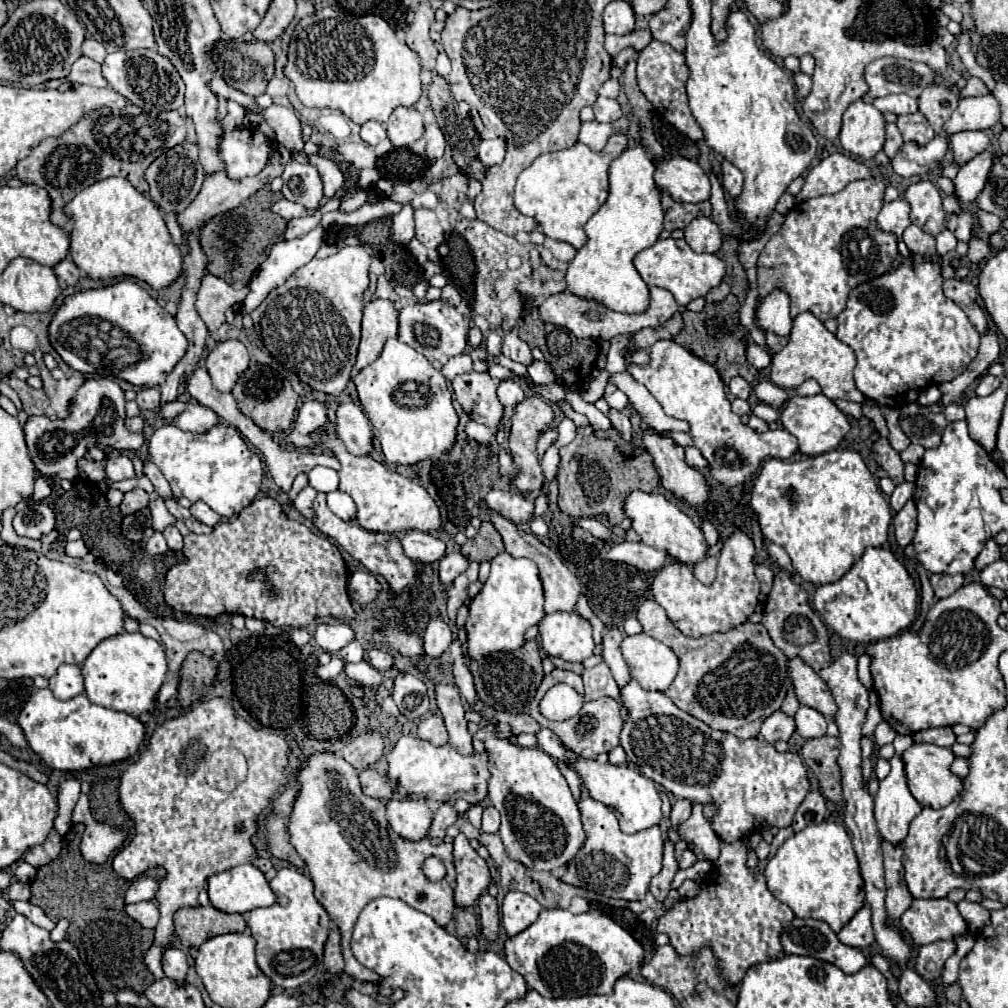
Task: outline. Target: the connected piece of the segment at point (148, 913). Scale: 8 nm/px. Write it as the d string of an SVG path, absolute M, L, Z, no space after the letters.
M138 902L138 904L126 904L126 914L134 920L138 920L144 928L156 928L160 912L156 902Z

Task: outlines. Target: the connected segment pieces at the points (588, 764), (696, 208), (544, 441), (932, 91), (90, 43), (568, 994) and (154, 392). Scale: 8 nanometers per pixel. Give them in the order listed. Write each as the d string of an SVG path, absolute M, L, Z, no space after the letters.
M582 756L578 758L576 764L570 764L570 768L574 768L578 772L580 780L586 784L586 788L594 800L600 800L614 810L614 814L620 822L620 830L624 834L636 834L636 832L642 832L646 828L660 824L662 802L660 802L658 790L656 790L654 782L650 778L642 776L638 770L630 768L628 764L620 764L620 766L614 766L610 762L600 764L596 760L586 760Z
M664 192L662 210L664 210L664 228L672 232L676 228L686 228L698 216L710 216L712 204L708 200L700 204L678 204Z
M550 428L550 430L538 440L538 452L540 452L540 456L556 442L556 438L558 438L558 430L556 430L556 428Z
M928 86L918 98L918 106L920 112L926 116L928 124L934 128L934 132L942 134L946 120L950 120L950 114L958 106L958 98L944 86Z
M86 38L84 44L82 44L82 52L84 56L96 60L96 62L102 62L106 58L106 48L102 44L98 44L94 38Z
M542 910L540 918L530 924L524 932L514 938L508 938L504 944L504 956L512 970L522 974L532 990L546 998L572 998L572 996L588 996L588 994L610 994L614 990L614 982L626 976L630 970L640 968L644 962L644 948L612 918L604 916L598 910L590 910L586 914L572 914L568 910Z
M138 388L136 402L142 410L156 410L160 408L160 390L158 388Z

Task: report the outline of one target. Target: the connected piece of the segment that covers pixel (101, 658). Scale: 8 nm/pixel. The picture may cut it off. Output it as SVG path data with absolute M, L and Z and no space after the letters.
M122 632L114 638L100 642L82 666L86 696L98 706L126 712L132 716L140 716L142 712L152 712L156 708L156 696L166 678L166 672L168 668L162 644L142 636L140 632Z

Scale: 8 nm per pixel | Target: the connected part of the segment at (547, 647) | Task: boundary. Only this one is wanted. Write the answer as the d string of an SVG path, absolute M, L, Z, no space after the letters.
M554 612L540 622L540 640L546 654L568 660L584 662L594 654L592 624L576 612Z

